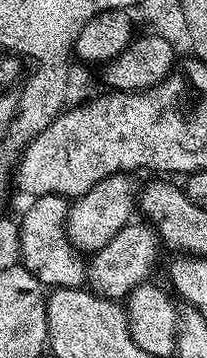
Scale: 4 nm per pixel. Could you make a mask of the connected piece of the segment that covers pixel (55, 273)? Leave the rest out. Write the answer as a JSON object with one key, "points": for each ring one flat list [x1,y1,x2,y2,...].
{"points":[[44,195,33,198,29,203,26,214,18,221,21,264,43,287,77,289,85,286,87,258,66,237,67,198]]}

